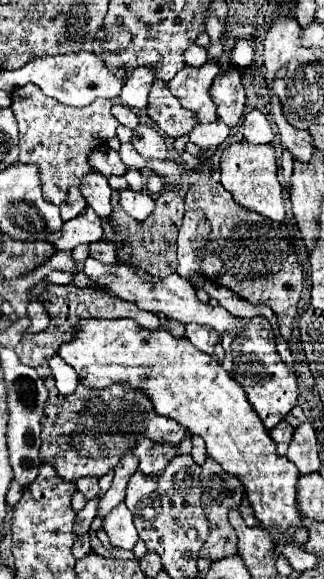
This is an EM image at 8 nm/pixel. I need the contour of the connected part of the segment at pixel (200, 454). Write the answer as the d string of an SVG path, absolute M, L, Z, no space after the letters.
M193 435L193 437L191 437L191 441L193 441L193 451L191 451L191 457L195 459L195 463L197 463L197 465L203 465L203 461L207 459L205 443L203 443L203 439L201 439L199 435Z

